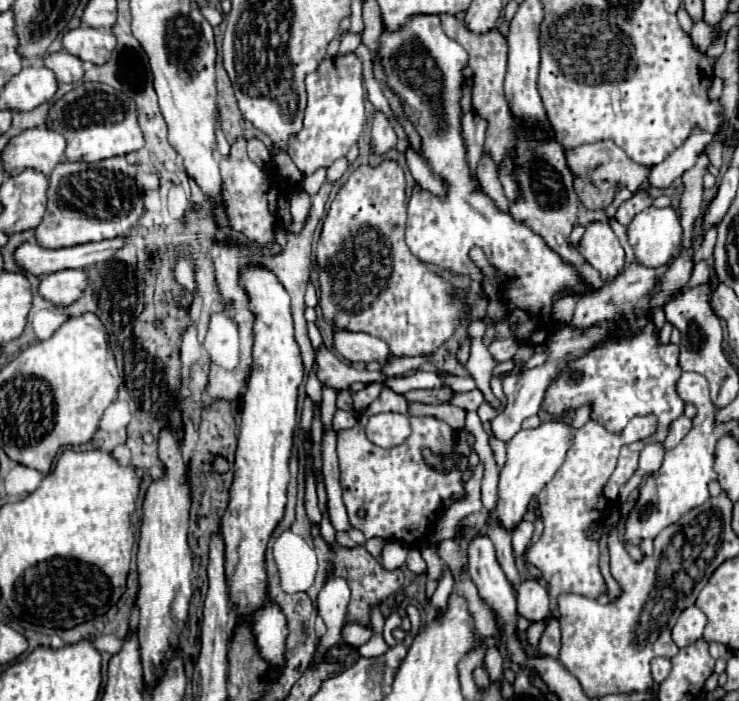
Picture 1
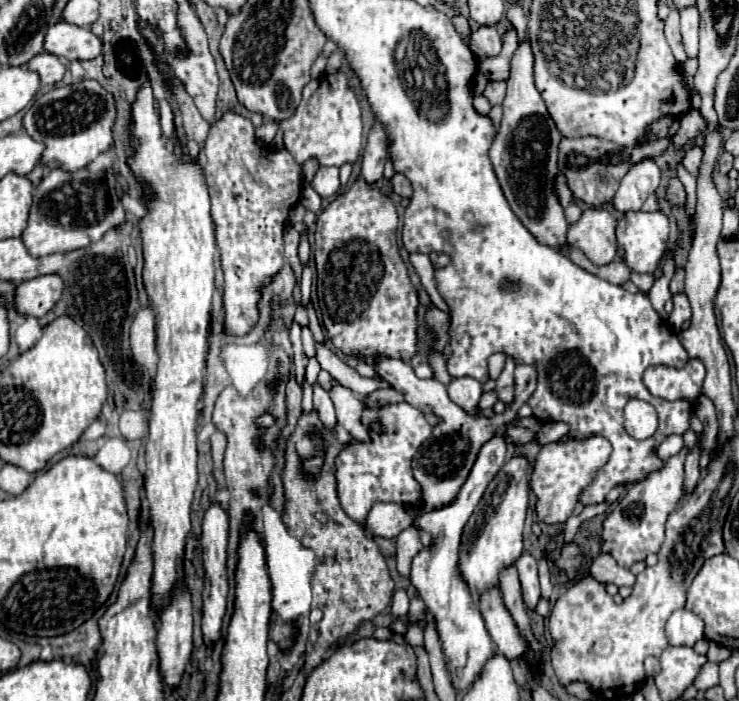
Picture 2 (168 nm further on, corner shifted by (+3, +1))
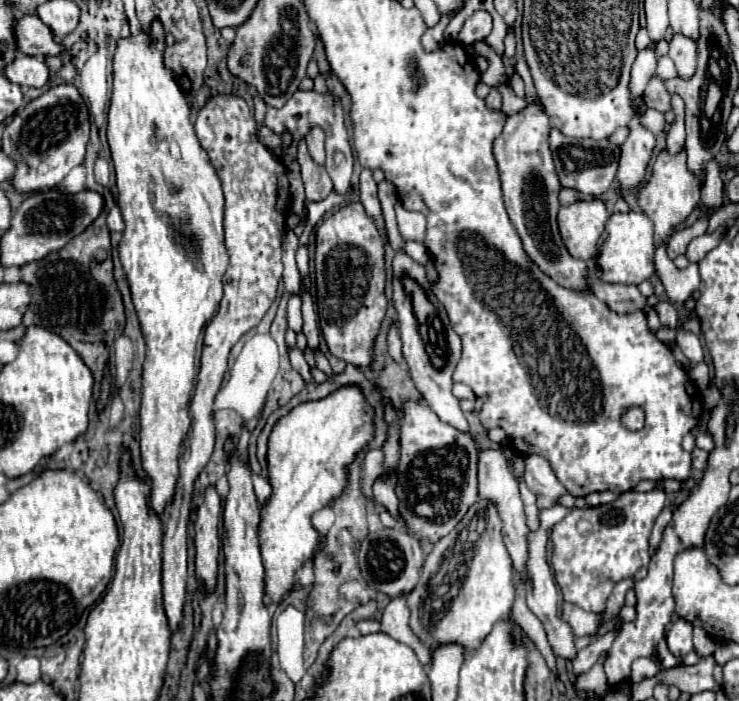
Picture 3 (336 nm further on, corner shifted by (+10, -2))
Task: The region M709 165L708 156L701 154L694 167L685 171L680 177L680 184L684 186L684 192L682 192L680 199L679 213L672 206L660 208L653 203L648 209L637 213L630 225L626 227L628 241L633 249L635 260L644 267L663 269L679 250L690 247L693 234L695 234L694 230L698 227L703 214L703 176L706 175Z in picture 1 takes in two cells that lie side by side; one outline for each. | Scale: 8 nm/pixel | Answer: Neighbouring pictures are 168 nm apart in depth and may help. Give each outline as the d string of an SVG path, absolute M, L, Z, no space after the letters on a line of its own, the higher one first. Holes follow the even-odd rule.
M701 154L694 167L685 171L683 176L680 177L680 184L684 186L679 212L683 228L682 248L690 247L693 234L695 234L694 230L698 227L700 218L702 218L703 176L706 175L709 165L708 156Z
M650 205L648 209L640 211L630 225L626 227L629 244L634 252L635 260L644 267L664 268L679 250L682 250L683 228L680 214L672 206L662 208Z

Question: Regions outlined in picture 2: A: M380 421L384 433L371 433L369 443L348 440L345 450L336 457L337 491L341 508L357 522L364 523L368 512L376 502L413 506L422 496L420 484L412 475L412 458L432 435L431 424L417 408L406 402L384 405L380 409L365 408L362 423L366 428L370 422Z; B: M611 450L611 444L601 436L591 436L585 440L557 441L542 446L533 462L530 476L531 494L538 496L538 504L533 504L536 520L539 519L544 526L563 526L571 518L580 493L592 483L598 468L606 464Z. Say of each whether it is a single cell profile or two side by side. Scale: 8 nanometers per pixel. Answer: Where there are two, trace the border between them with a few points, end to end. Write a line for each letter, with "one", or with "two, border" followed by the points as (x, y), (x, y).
A: one
B: one

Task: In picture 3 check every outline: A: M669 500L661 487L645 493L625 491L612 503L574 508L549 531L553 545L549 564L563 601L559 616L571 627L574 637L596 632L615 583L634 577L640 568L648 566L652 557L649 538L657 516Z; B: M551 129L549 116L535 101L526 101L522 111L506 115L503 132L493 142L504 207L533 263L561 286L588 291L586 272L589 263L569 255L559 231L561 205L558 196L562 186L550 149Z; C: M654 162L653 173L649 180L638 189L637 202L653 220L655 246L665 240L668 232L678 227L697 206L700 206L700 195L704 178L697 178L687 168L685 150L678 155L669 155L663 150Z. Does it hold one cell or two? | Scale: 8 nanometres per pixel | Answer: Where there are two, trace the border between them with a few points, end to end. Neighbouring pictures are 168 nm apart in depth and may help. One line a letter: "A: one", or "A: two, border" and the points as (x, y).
A: two, border (563, 601), (572, 602), (586, 610), (601, 613)
B: one
C: one

